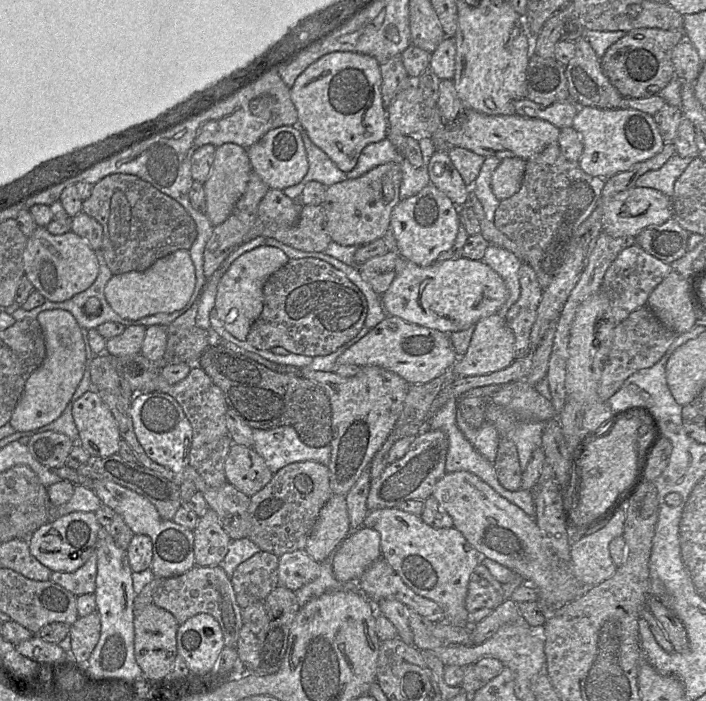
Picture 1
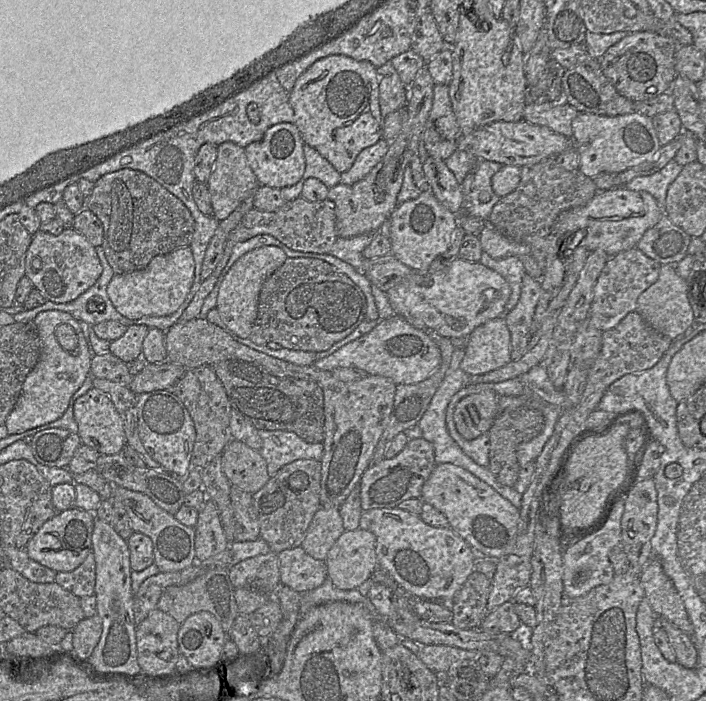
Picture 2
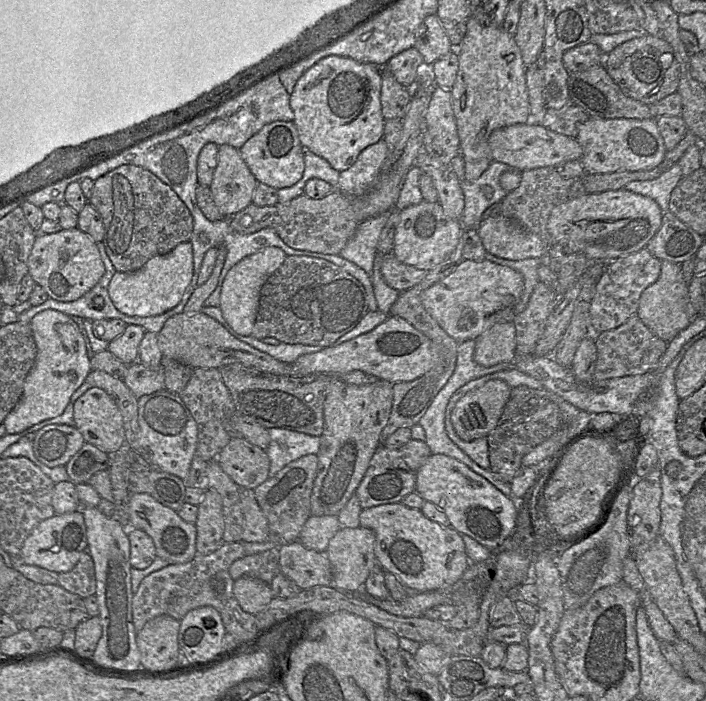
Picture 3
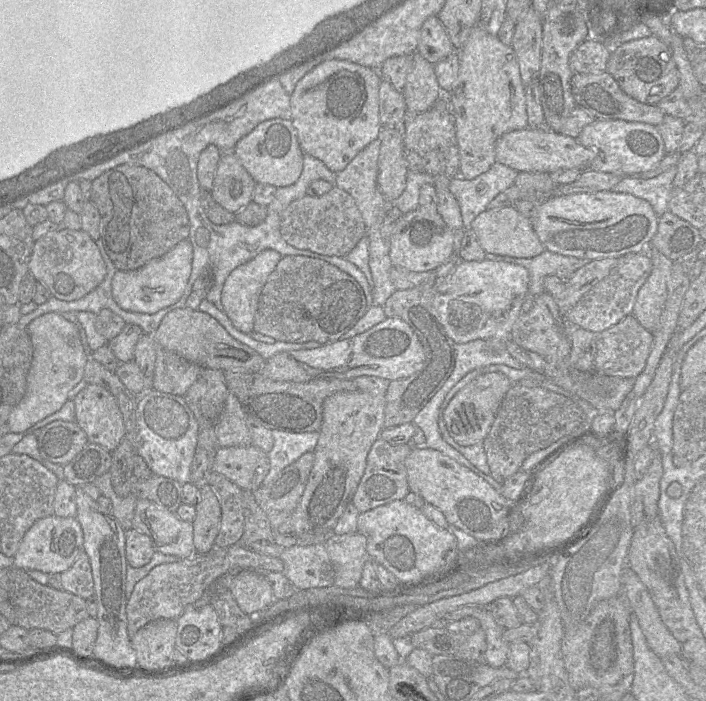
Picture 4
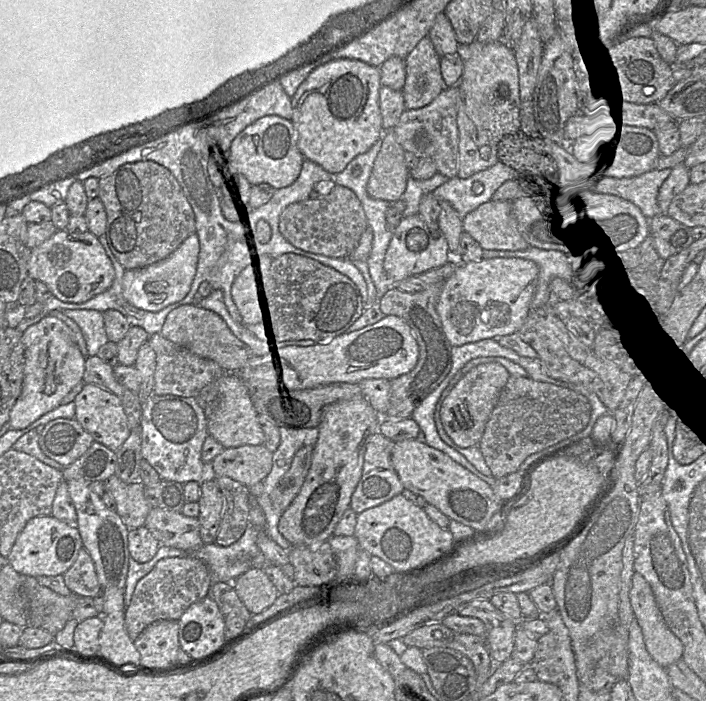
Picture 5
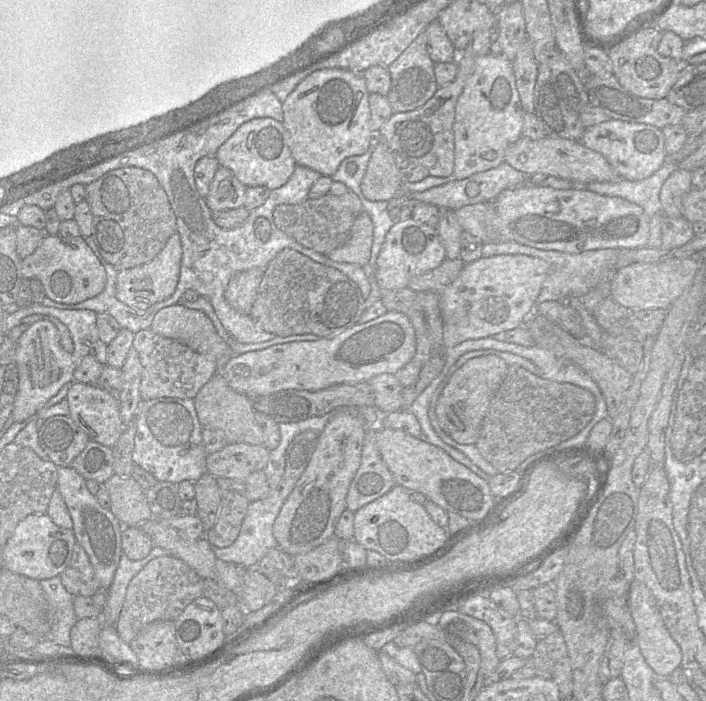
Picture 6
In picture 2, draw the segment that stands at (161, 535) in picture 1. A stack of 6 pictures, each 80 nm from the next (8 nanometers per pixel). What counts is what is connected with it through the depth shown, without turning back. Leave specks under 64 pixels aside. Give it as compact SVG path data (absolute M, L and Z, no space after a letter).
M112 485L112 496L109 500L112 505L113 501L123 504L133 531L143 533L151 538L154 563L160 572L182 570L196 561L194 527L182 524L174 515L160 508L151 498L141 492Z

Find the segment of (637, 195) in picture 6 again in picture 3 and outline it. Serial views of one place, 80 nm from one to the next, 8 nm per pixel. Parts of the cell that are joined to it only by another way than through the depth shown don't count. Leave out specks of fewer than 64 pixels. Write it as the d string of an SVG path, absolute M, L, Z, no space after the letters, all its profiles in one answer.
M674 163L659 177L652 180L636 180L627 183L624 189L655 200L663 213L669 211L669 200L672 190L682 179L681 168Z

